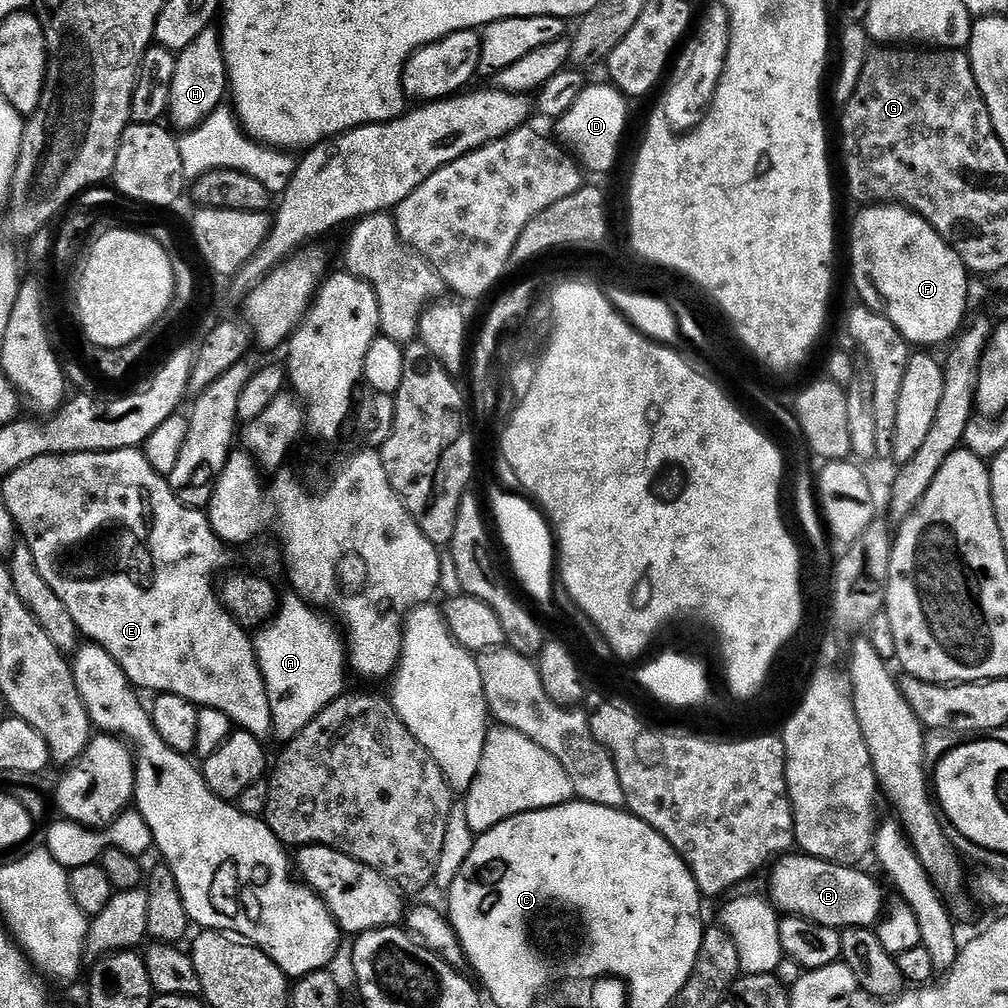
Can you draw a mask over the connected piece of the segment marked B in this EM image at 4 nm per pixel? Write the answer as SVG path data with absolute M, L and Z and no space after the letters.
M789 854L779 857L771 865L771 872L772 876L767 877L767 899L773 908L789 916L801 916L815 924L843 930L875 927L885 913L886 904L884 908L884 892L881 886L868 873L862 871L861 867L826 862L803 854Z

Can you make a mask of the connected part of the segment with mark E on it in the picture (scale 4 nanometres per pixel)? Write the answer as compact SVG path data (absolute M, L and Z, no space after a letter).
M140 448L34 458L34 462L26 462L26 466L18 466L18 470L3 477L2 484L4 484L2 498L14 518L19 539L30 550L30 554L34 554L38 574L42 574L42 578L46 578L46 586L50 586L50 590L54 590L54 594L62 598L66 610L70 610L70 618L74 618L81 637L105 648L110 658L114 658L114 662L122 666L126 678L133 686L140 690L149 688L152 694L169 692L186 698L200 708L222 710L222 714L226 714L226 718L230 718L237 729L254 734L262 741L267 741L268 735L270 737L273 735L274 723L266 682L259 667L254 666L253 637L220 605L216 572L223 573L229 567L227 566L229 545L220 540L218 534L214 534L207 515L201 509L188 508L178 499L168 485L167 479L159 476L154 466L150 466Z

